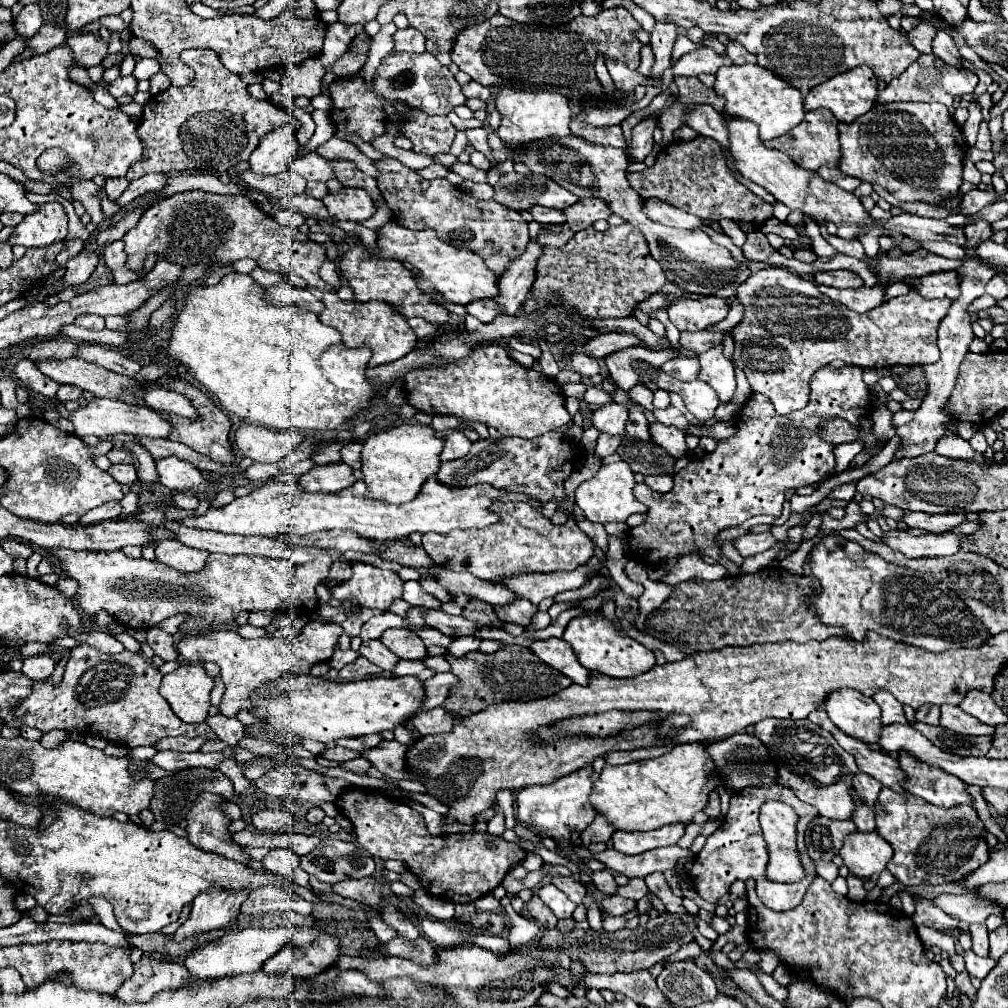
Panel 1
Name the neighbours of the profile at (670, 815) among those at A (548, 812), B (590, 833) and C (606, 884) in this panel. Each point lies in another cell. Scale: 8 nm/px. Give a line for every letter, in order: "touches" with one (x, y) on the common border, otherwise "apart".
A: touches (590, 800)
B: touches (608, 818)
C: apart

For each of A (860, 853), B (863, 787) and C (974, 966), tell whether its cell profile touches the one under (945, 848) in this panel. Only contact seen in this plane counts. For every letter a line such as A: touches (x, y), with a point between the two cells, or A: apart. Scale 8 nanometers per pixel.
A: touches (888, 843)
B: touches (877, 796)
C: apart

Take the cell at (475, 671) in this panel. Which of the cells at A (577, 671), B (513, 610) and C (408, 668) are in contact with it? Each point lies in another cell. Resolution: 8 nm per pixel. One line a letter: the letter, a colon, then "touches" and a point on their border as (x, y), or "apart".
A: touches (551, 665)
B: apart
C: apart

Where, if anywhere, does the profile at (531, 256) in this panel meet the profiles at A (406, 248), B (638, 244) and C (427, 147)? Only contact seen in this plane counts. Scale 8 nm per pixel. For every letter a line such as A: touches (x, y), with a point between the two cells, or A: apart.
A: touches (499, 288)
B: touches (535, 271)
C: apart

